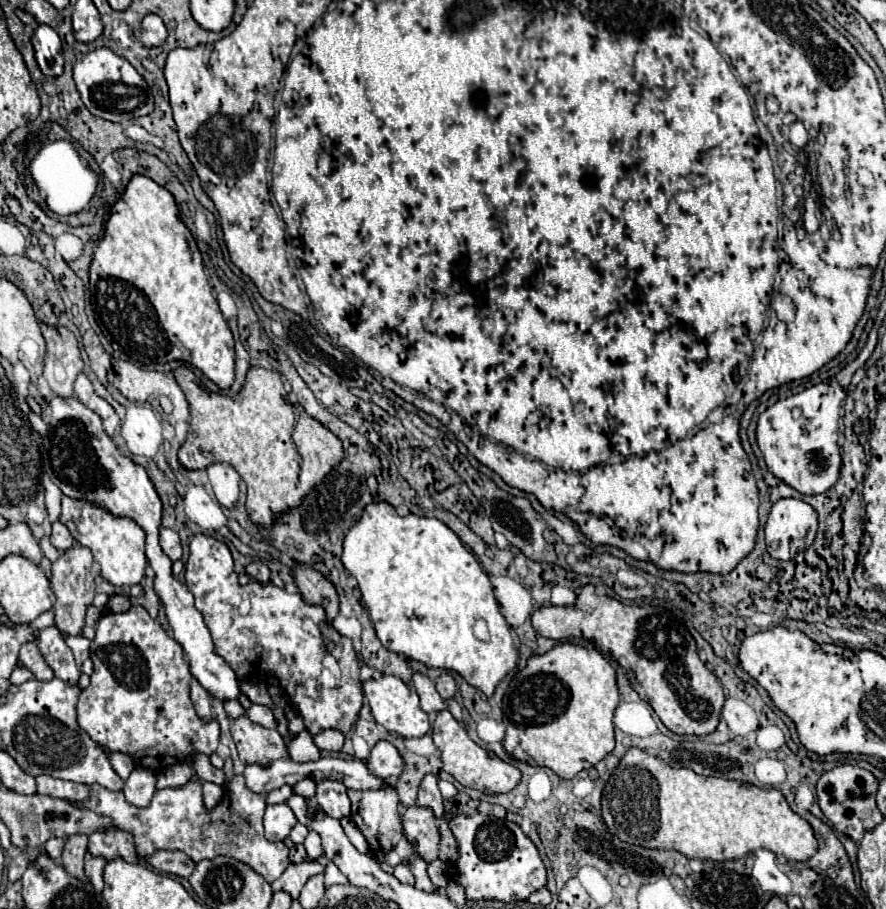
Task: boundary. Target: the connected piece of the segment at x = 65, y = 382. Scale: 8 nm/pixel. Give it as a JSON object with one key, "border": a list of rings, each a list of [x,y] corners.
{"border":[[[41,326],[41,330],[47,342],[43,378],[55,396],[75,396],[73,382],[83,370],[77,338],[63,326]]]}

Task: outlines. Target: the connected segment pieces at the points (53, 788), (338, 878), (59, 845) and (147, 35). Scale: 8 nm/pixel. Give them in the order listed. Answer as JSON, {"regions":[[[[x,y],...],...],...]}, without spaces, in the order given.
{"regions":[[[[41,774],[35,780],[37,780],[37,792],[39,794],[49,794],[49,796],[63,798],[63,800],[69,800],[69,802],[89,798],[89,786],[85,786],[85,784],[65,782],[61,778],[49,778],[47,774]]],[[[329,862],[327,868],[325,868],[325,884],[327,886],[333,886],[333,884],[347,884],[347,882],[349,880],[337,870],[337,866],[333,862]]],[[[49,838],[47,842],[45,842],[45,850],[47,850],[47,854],[51,856],[51,858],[55,858],[55,860],[59,860],[61,858],[61,850],[63,850],[63,838]]],[[[147,14],[141,22],[141,42],[145,46],[161,46],[167,38],[167,28],[157,14]]]]}

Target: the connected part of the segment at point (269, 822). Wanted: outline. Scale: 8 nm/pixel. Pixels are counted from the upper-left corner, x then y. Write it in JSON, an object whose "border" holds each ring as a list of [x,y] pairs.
{"border":[[[287,804],[267,806],[265,816],[263,816],[263,826],[265,826],[265,838],[267,840],[271,840],[271,842],[285,840],[295,824],[297,824],[297,818]]]}

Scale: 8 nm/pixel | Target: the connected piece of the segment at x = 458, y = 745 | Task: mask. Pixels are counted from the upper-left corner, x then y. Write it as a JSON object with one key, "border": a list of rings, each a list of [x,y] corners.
{"border":[[[447,710],[439,712],[433,726],[431,726],[431,738],[435,742],[435,746],[441,750],[441,762],[443,762],[443,770],[447,774],[451,774],[459,784],[463,786],[469,786],[473,790],[479,790],[479,792],[495,792],[495,794],[505,794],[505,792],[511,792],[519,780],[521,780],[521,770],[515,768],[513,764],[507,764],[503,762],[501,758],[497,758],[493,752],[489,754],[487,750],[483,750],[481,746],[477,746],[465,726],[461,722],[457,722]]]}

